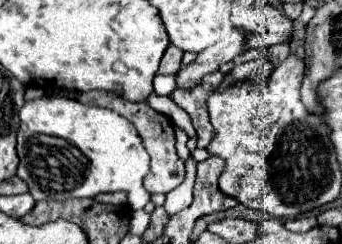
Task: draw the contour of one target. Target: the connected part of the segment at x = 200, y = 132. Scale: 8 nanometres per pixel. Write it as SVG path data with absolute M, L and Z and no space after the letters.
M211 72L211 74L203 76L203 82L199 82L199 86L195 86L191 90L175 88L171 92L171 100L179 108L183 108L193 120L193 126L197 130L197 148L205 148L211 142L213 126L211 126L209 114L207 114L207 98L217 90L221 80L223 80L221 72Z

